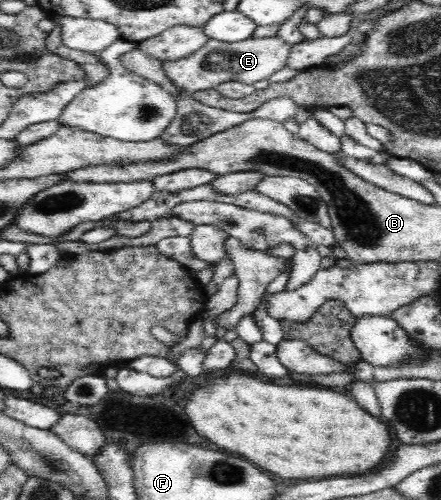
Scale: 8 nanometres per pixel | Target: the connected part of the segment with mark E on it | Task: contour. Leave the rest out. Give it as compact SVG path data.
M281 37L249 38L243 41L222 42L209 39L199 51L191 53L189 57L177 61L163 61L163 70L167 76L177 84L177 88L185 90L189 95L203 89L217 88L226 82L237 81L247 85L264 83L269 77L283 67L287 67L287 57L291 51L291 44Z

